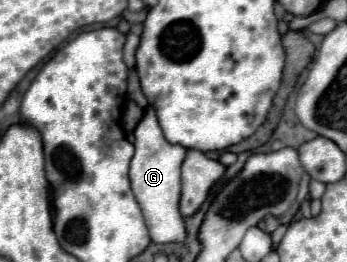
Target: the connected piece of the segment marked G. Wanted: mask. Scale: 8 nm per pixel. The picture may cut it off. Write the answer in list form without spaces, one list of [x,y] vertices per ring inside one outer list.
[[[148,107],[142,121],[134,131],[134,147],[136,153],[130,163],[130,181],[134,197],[144,213],[146,227],[150,231],[152,243],[170,245],[170,243],[184,243],[186,241],[186,225],[184,217],[180,215],[178,201],[180,201],[180,165],[186,157],[186,149],[182,145],[172,145],[164,139],[164,133],[156,121],[154,109]]]

